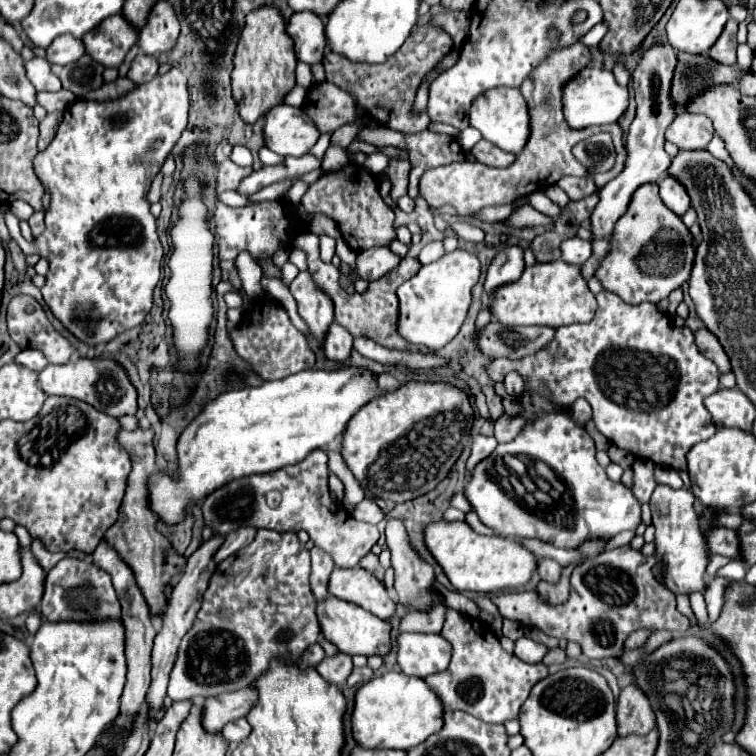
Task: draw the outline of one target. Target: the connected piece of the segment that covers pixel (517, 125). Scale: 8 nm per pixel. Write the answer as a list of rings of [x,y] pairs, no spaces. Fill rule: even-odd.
[[[489,89],[481,93],[481,97],[477,97],[471,105],[469,119],[471,127],[475,127],[485,141],[499,145],[499,149],[503,151],[517,155],[529,139],[529,113],[519,89]]]

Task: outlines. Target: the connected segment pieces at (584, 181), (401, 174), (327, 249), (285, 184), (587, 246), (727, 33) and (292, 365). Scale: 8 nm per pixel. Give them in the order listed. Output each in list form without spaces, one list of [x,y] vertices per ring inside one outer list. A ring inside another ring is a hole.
[[[563,177],[557,185],[571,197],[571,201],[585,199],[597,191],[591,177]]]
[[[391,159],[389,167],[383,171],[383,175],[391,177],[393,189],[390,195],[395,203],[401,195],[407,195],[407,177],[409,177],[409,161],[407,159]]]
[[[321,237],[321,261],[331,263],[333,255],[335,255],[335,239]]]
[[[285,180],[283,182],[269,185],[257,193],[248,196],[250,203],[261,203],[263,201],[283,199],[289,191],[293,180]]]
[[[573,237],[573,239],[563,241],[561,253],[563,253],[565,261],[575,263],[575,265],[583,265],[591,257],[591,243],[585,241],[585,239]]]
[[[727,21],[721,37],[709,49],[709,57],[713,57],[713,61],[723,63],[723,65],[733,65],[737,61],[737,57],[735,57],[735,47],[737,47],[735,33],[737,33],[737,21]]]
[[[261,297],[253,301],[251,309],[245,313],[243,321],[239,325],[233,325],[229,329],[229,337],[233,341],[235,353],[245,359],[255,375],[259,375],[263,381],[273,381],[273,379],[283,379],[293,373],[313,369],[315,365],[315,355],[307,347],[307,339],[301,331],[295,329],[291,323],[285,307],[271,297]]]

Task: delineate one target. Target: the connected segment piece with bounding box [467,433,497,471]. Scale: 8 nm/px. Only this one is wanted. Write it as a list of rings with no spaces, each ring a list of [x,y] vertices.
[[[481,433],[473,435],[473,449],[471,449],[471,457],[467,461],[467,469],[473,471],[473,465],[477,465],[481,459],[485,459],[487,455],[491,455],[491,451],[497,447],[497,439],[495,437],[485,437]]]

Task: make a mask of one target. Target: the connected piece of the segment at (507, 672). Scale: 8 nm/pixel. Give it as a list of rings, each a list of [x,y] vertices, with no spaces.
[[[449,609],[441,635],[453,647],[451,663],[445,671],[425,677],[425,681],[443,699],[445,711],[461,709],[487,723],[505,723],[509,719],[517,719],[533,685],[547,677],[545,663],[525,663],[517,655],[507,653],[491,627],[471,615]]]

